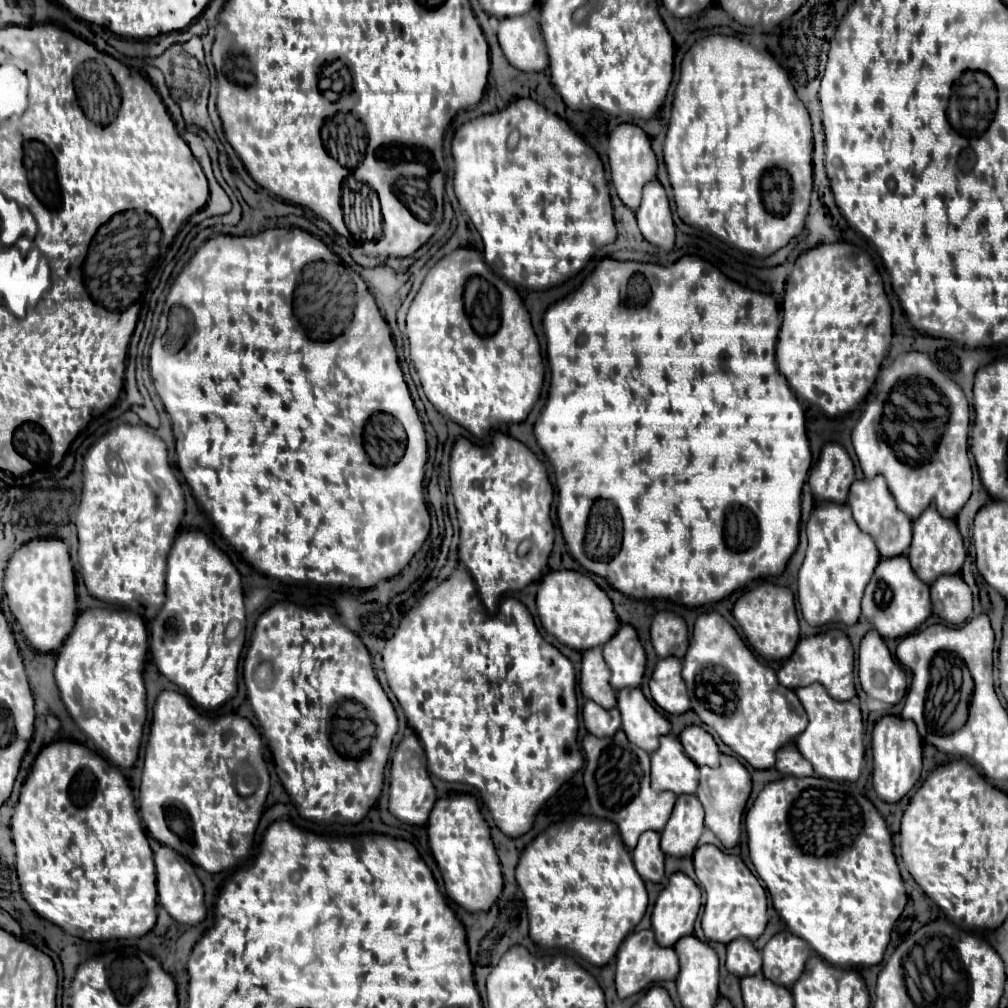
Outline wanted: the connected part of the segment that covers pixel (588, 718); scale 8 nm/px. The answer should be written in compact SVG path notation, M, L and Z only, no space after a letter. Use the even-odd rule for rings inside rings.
M588 700L584 704L584 710L582 710L582 716L584 716L584 726L590 734L594 736L614 736L618 730L620 730L620 712L618 708L612 708L612 710L604 710L602 706L598 706L596 702Z

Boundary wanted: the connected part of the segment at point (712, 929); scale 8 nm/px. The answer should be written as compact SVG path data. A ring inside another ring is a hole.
M712 844L696 848L694 856L694 868L696 876L706 890L706 906L702 914L702 930L708 940L728 944L740 936L748 940L756 940L762 936L768 914L766 914L766 892L760 886L758 878L746 868L740 856L724 854Z

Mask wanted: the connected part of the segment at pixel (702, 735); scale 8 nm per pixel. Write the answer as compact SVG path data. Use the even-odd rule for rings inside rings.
M700 726L684 728L680 734L680 742L682 742L688 758L692 762L696 762L698 766L714 768L718 764L718 758L720 758L718 744L704 728L700 728Z

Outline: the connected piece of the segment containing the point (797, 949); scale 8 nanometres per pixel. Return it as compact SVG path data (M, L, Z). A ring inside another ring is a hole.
M778 932L762 950L764 976L774 984L792 988L810 956L810 946L790 932Z

